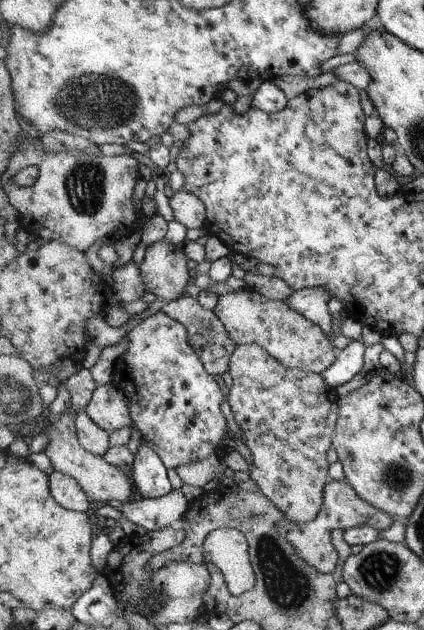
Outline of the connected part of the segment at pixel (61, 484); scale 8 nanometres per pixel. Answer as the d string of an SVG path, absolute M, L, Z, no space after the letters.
M54 471L51 474L51 488L56 500L65 508L79 512L93 509L92 501L82 491L76 478L61 471Z

